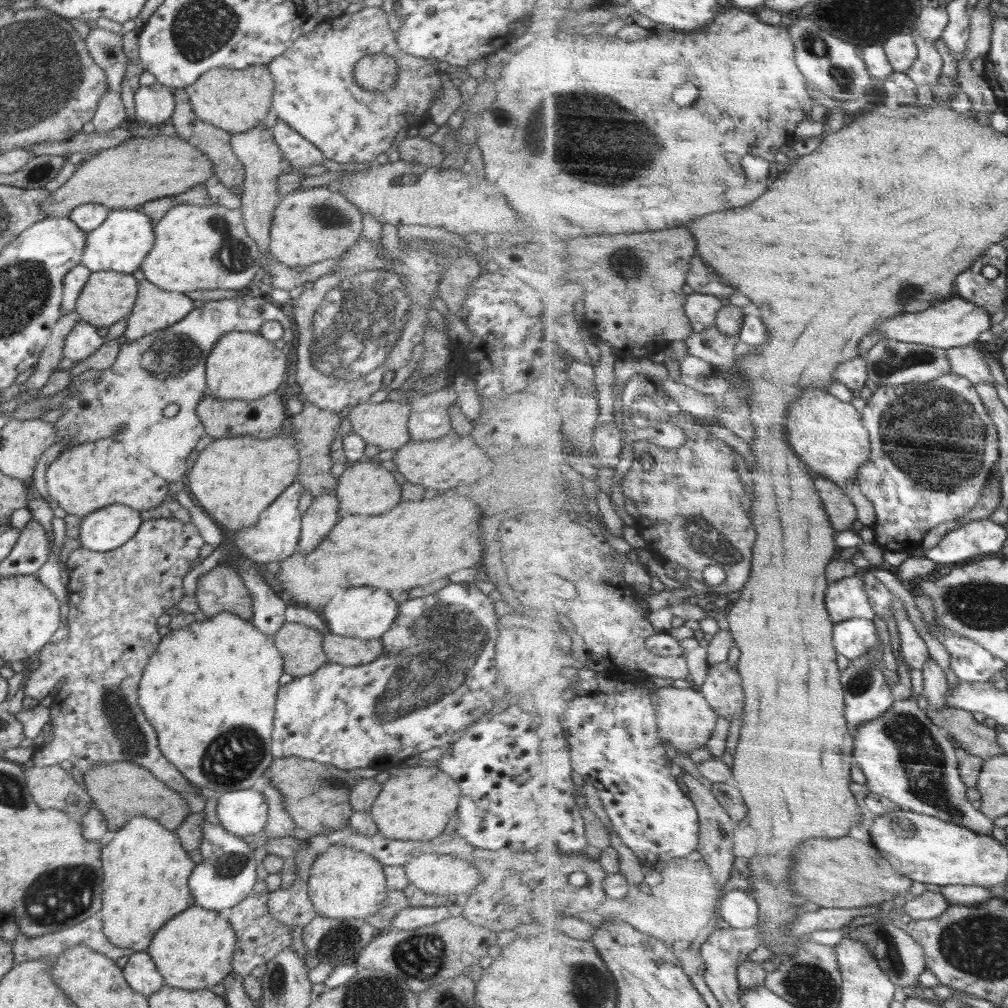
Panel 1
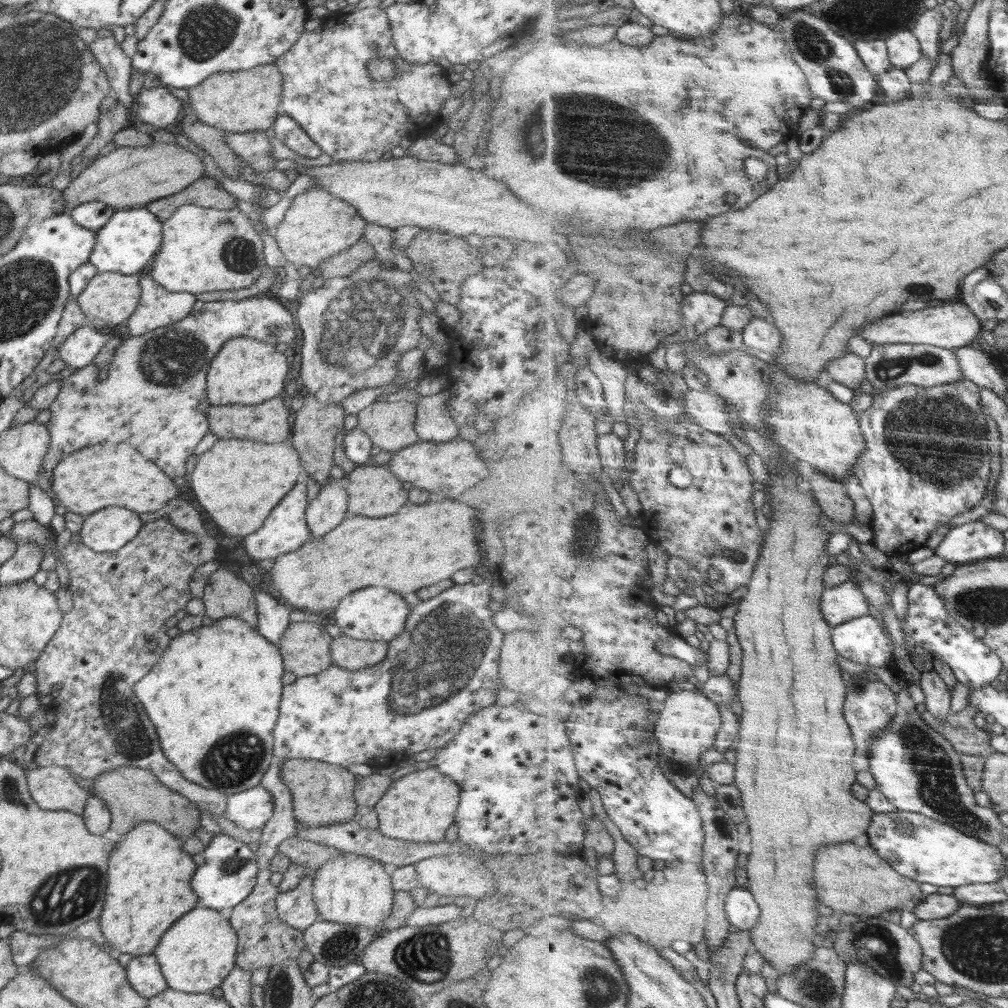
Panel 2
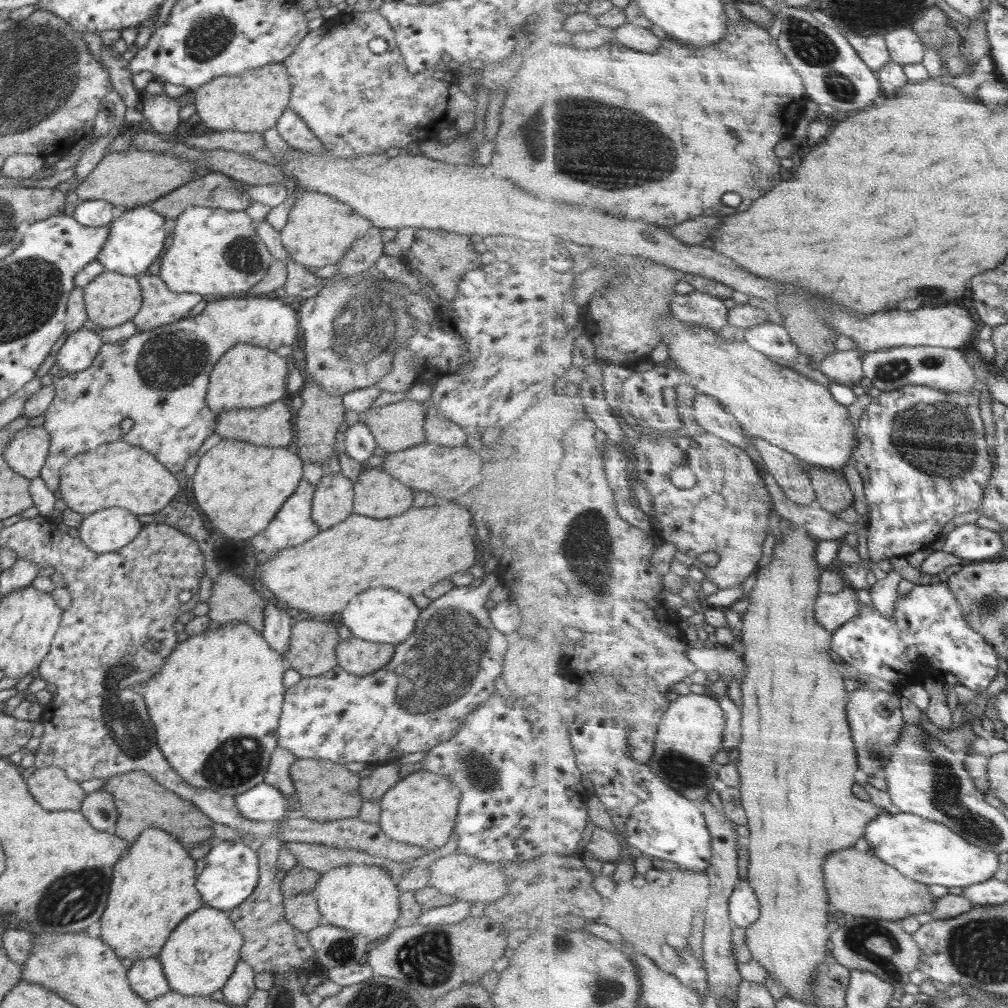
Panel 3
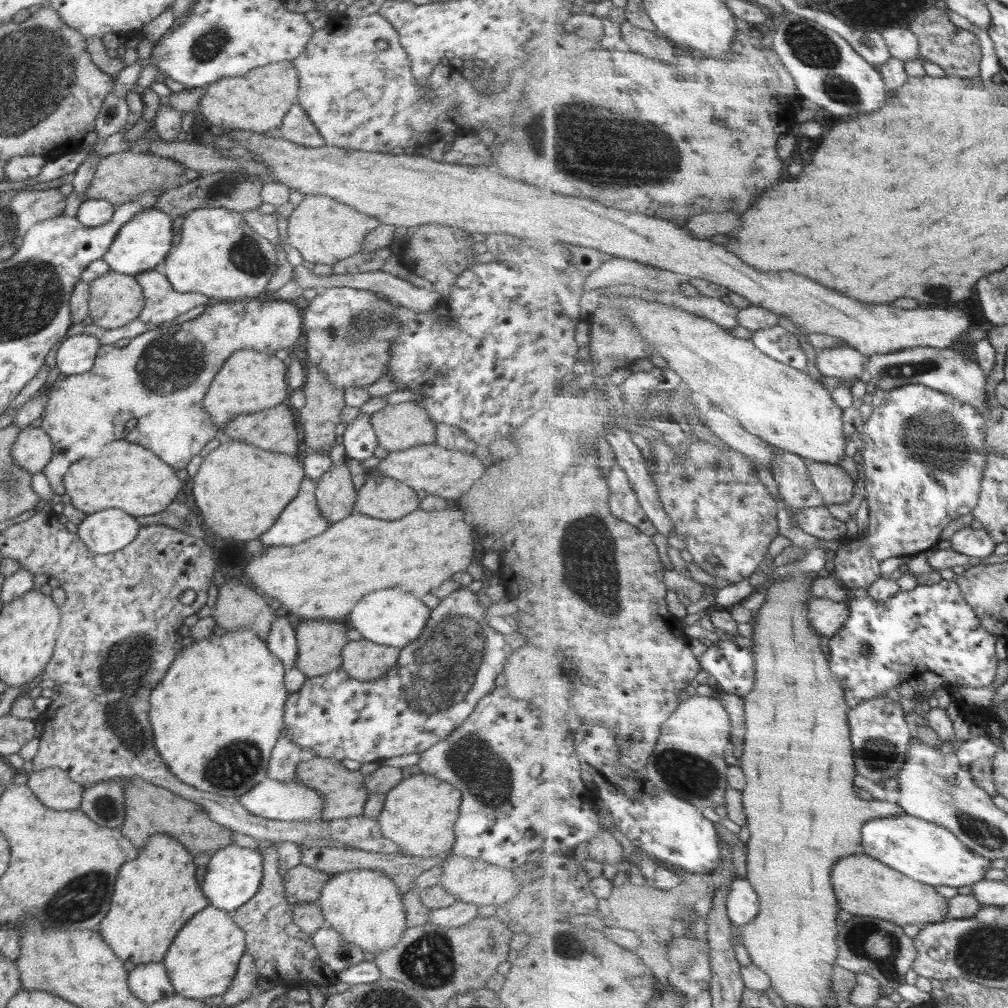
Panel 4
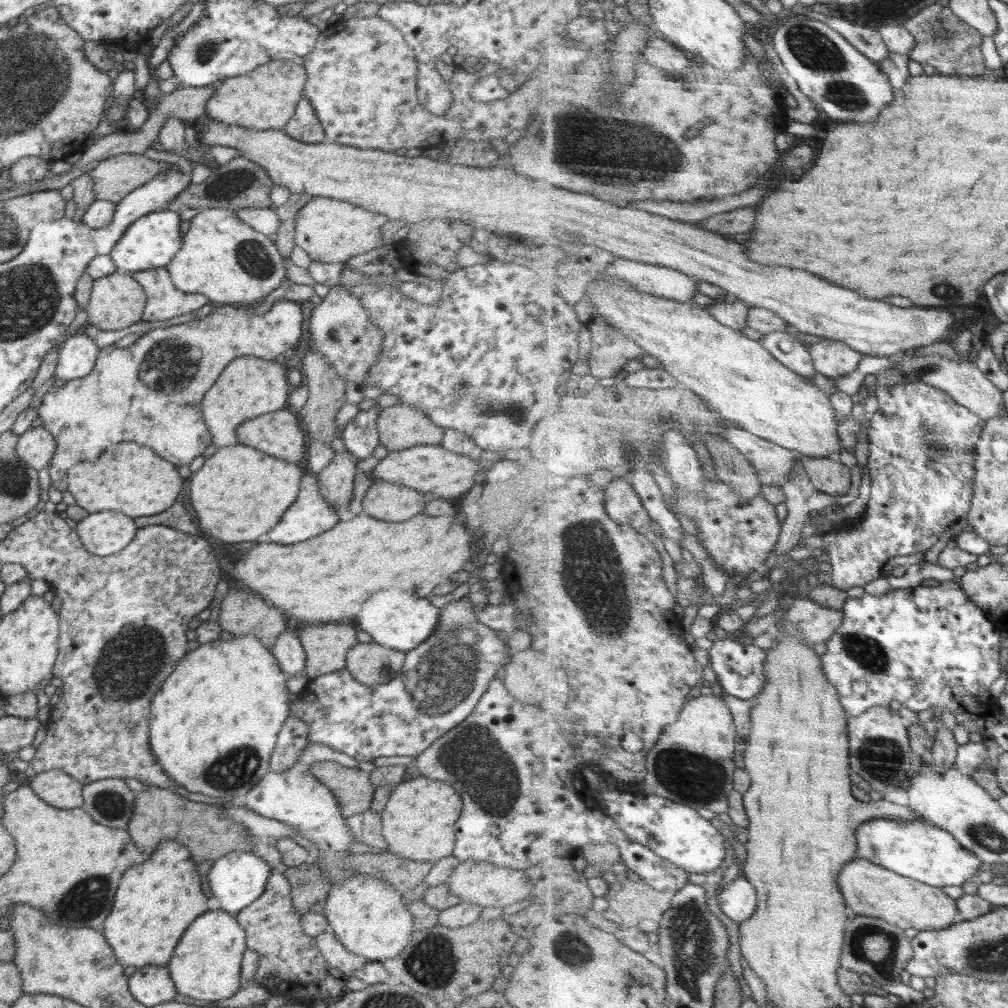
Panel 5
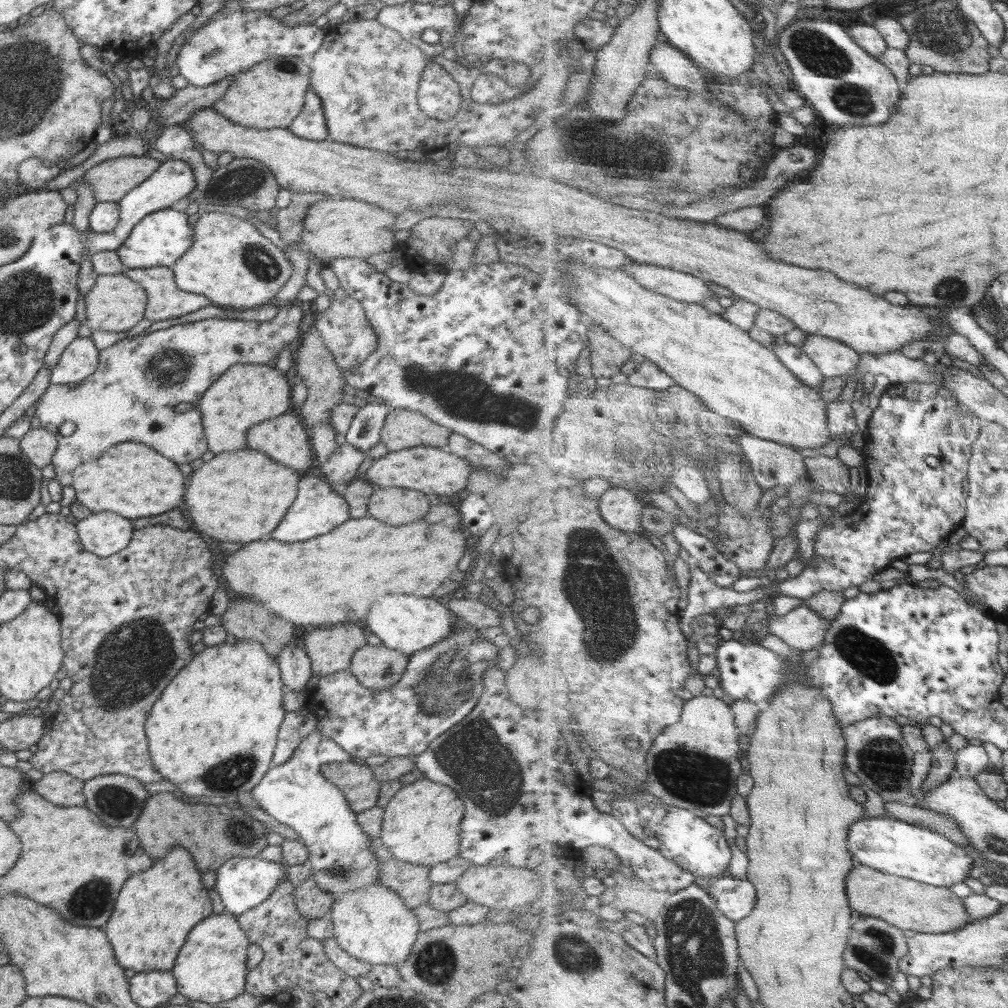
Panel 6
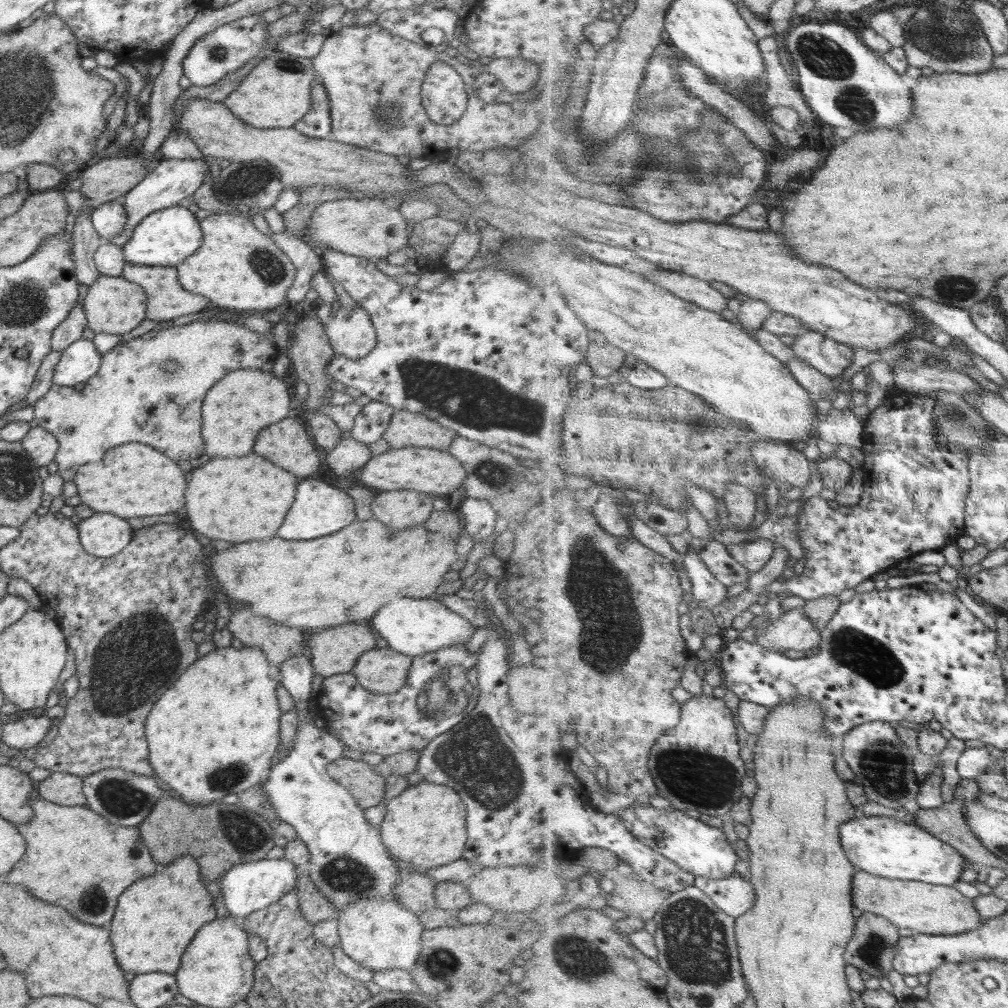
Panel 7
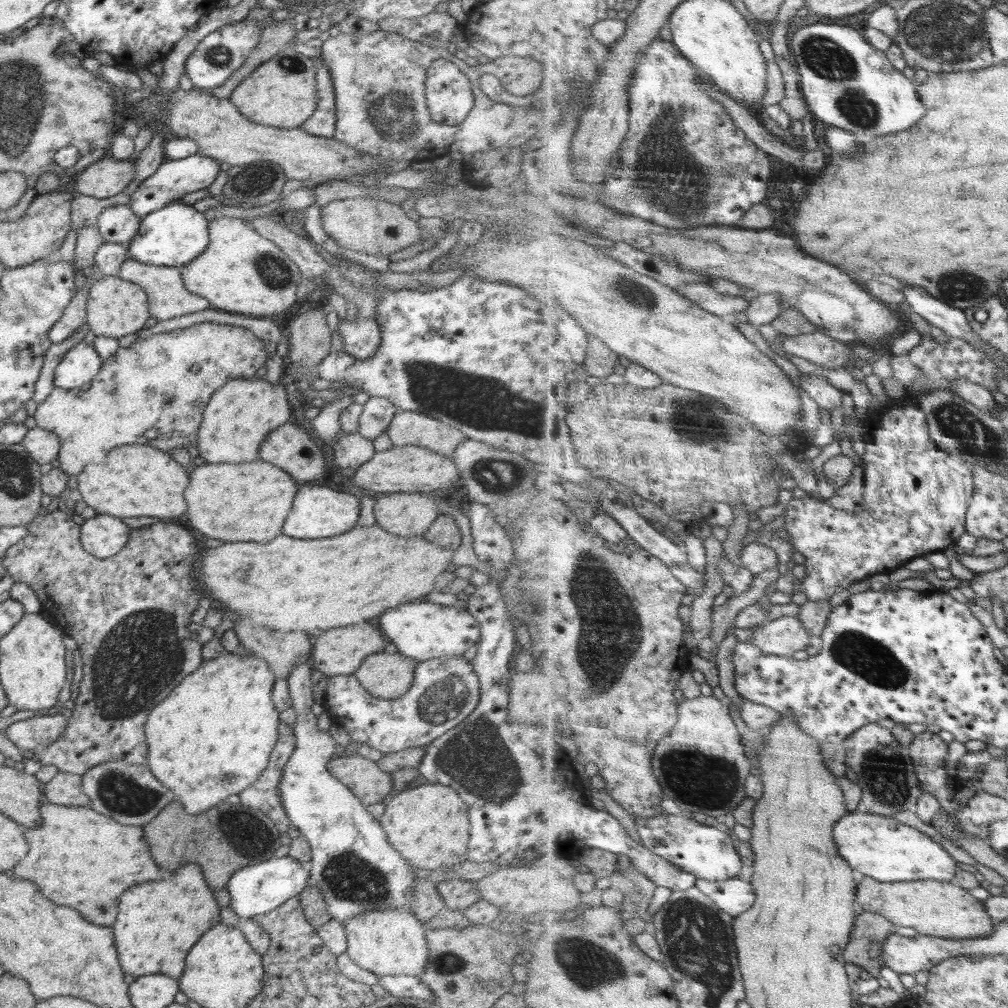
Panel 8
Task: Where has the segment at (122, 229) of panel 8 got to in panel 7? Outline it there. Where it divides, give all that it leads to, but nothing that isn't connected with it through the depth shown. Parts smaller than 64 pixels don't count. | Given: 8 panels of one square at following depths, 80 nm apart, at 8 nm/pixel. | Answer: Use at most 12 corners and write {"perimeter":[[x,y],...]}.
{"perimeter":[[118,202],[101,203],[89,219],[102,240],[116,238],[127,221]]}

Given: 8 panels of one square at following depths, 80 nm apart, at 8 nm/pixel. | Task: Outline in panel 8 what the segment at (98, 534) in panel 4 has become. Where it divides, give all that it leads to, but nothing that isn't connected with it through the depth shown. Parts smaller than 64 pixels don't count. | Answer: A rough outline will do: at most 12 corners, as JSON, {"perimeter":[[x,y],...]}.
{"perimeter":[[97,513],[80,526],[86,552],[105,559],[126,546],[122,519]]}

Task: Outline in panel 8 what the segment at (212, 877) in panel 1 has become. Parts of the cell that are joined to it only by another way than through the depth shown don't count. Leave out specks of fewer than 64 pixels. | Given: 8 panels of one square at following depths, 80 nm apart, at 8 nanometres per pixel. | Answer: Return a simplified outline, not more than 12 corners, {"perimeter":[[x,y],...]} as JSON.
{"perimeter":[[288,856],[232,874],[229,908],[240,918],[278,909],[311,884]]}

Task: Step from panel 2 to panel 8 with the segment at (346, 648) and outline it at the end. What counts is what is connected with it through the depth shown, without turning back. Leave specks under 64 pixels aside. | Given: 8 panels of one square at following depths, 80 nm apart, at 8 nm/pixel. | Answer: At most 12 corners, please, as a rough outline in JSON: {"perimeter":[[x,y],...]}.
{"perimeter":[[384,650],[353,675],[375,697],[409,691],[418,663]]}

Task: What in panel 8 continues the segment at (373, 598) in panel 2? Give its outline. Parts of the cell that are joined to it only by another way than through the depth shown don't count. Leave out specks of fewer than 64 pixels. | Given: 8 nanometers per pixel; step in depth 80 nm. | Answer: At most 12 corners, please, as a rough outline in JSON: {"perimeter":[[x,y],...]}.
{"perimeter":[[416,600],[378,617],[397,652],[418,662],[480,640],[466,610]]}

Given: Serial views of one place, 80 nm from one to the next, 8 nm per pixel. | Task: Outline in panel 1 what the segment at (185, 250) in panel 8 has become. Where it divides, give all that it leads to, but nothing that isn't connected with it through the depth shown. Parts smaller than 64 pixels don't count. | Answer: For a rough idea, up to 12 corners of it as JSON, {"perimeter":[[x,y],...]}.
{"perimeter":[[111,210],[87,233],[81,264],[132,275],[154,246],[154,221]]}

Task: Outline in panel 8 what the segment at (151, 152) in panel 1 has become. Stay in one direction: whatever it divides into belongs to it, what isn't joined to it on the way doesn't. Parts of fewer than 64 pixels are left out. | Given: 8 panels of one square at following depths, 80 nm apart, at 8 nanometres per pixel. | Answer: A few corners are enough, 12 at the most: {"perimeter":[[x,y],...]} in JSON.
{"perimeter":[[102,158],[75,175],[75,190],[108,198],[135,177],[133,160]]}

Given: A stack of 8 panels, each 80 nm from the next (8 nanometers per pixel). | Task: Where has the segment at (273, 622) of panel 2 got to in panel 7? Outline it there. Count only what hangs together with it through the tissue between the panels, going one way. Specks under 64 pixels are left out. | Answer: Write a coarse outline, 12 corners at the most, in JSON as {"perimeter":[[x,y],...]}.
{"perimeter":[[309,655],[279,682],[301,721],[261,790],[310,854],[338,912],[394,898],[398,862],[327,773],[344,744],[318,729]]}

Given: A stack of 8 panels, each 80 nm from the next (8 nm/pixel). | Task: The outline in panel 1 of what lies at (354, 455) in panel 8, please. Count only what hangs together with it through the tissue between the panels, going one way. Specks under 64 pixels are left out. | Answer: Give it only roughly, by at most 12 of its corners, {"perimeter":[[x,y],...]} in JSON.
{"perimeter":[[335,490],[301,516],[297,550],[314,550],[340,519]]}

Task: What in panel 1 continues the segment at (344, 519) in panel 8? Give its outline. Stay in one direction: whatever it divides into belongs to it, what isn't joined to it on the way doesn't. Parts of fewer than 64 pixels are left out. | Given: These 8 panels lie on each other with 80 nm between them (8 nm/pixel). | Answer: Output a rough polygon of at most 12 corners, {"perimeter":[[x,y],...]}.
{"perimeter":[[295,480],[259,521],[224,539],[183,578],[185,595],[219,564],[230,545],[259,566],[282,562],[300,540]]}

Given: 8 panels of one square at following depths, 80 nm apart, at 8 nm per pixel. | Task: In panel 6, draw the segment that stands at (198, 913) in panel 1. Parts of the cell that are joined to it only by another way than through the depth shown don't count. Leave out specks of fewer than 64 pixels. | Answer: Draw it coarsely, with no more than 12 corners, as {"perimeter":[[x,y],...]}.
{"perimeter":[[225,911],[198,922],[175,960],[180,1000],[245,992],[249,940]]}

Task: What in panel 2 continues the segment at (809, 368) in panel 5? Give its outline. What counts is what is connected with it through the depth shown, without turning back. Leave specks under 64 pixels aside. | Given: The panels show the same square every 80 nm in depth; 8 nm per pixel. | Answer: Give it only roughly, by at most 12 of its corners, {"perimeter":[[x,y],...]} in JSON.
{"perimeter":[[756,317],[743,332],[745,344],[764,356],[780,354],[783,332]]}

